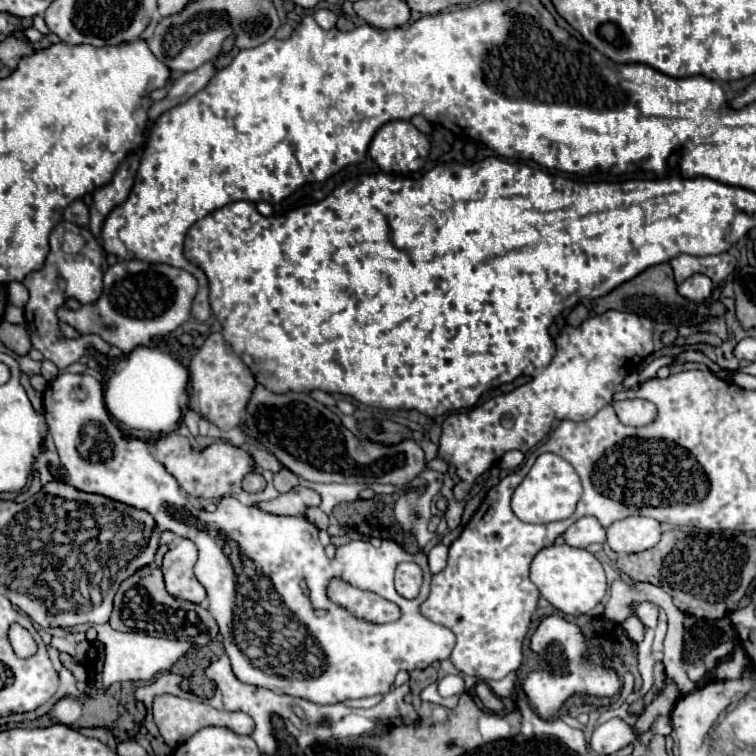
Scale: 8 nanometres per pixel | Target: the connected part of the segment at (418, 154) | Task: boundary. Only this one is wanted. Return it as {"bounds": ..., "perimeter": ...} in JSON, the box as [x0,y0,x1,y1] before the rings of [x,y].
{"bounds":[368,120,430,174],"perimeter":[[[394,120],[376,132],[368,152],[380,170],[388,174],[408,174],[422,168],[430,152],[430,142],[428,136],[408,120]]]}

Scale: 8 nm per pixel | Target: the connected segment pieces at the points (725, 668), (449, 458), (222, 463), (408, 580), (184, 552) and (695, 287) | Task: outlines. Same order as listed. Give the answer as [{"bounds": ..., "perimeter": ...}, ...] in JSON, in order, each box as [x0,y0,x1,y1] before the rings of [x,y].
[{"bounds":[716,646,746,680],"perimeter":[[[736,646],[736,650],[732,652],[732,656],[728,660],[724,660],[724,662],[718,664],[716,678],[720,678],[720,680],[742,678],[744,666],[746,666],[746,652],[744,652],[742,646]]]},{"bounds":[438,310,654,502],"perimeter":[[[616,310],[590,316],[580,326],[566,326],[558,334],[554,340],[556,356],[540,376],[510,394],[490,398],[470,410],[450,414],[442,424],[438,458],[456,468],[460,482],[454,486],[454,498],[462,502],[472,490],[476,478],[490,470],[504,452],[528,452],[534,448],[548,434],[556,414],[560,414],[560,420],[588,420],[600,408],[608,406],[624,378],[654,352],[652,338],[652,318],[616,314]]]},{"bounds":[154,432,256,498],"perimeter":[[[170,432],[166,436],[160,436],[154,442],[156,448],[156,460],[164,464],[164,468],[178,480],[180,488],[194,496],[194,498],[224,498],[242,492],[242,478],[250,472],[254,472],[256,462],[252,456],[234,444],[228,442],[214,442],[202,450],[194,450],[188,444],[186,436],[180,436],[176,432]]]},{"bounds":[396,562,422,598],"perimeter":[[[404,562],[396,568],[396,590],[404,598],[416,598],[422,586],[422,570],[416,562]]]},{"bounds":[162,540,206,604],"perimeter":[[[180,540],[180,544],[170,548],[168,554],[164,556],[162,574],[164,574],[166,590],[174,598],[202,604],[206,600],[206,590],[192,572],[196,564],[196,556],[198,552],[192,540]]]},{"bounds":[678,274,712,302],"perimeter":[[[694,274],[694,276],[690,276],[688,280],[684,280],[678,286],[678,292],[686,300],[704,302],[710,296],[710,292],[712,292],[712,282],[706,276],[702,276],[702,274]]]}]

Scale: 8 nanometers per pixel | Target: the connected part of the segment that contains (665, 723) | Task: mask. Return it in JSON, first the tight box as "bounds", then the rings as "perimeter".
{"bounds":[652,716,672,736],"perimeter":[[[658,716],[658,718],[656,718],[656,722],[654,722],[654,726],[652,726],[652,732],[668,736],[668,734],[672,732],[672,722],[670,722],[670,716]]]}

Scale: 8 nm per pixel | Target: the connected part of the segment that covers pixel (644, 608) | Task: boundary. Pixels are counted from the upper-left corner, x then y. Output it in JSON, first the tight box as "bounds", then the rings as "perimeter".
{"bounds":[636,602,658,628],"perimeter":[[[640,602],[636,606],[636,616],[642,620],[644,626],[648,628],[656,628],[658,622],[658,608],[652,602]]]}

